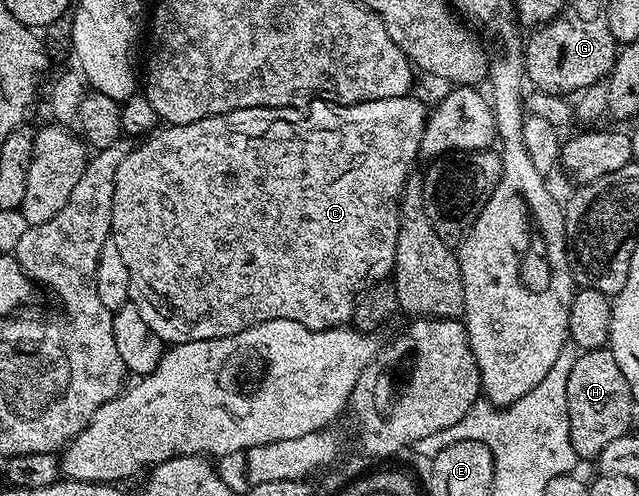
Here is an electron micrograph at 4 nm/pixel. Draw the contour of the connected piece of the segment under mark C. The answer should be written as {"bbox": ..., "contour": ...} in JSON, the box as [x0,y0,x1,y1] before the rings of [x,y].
{"bbox":[111,93,427,345],"contour":[[[410,93],[398,99],[367,101],[366,103],[356,103],[355,105],[347,105],[346,107],[338,107],[332,103],[314,101],[309,104],[306,111],[300,107],[252,107],[251,109],[235,109],[231,113],[212,115],[199,121],[162,126],[156,133],[150,134],[148,138],[138,142],[136,146],[130,149],[127,157],[123,157],[123,161],[119,161],[119,165],[115,169],[115,191],[113,193],[113,204],[111,205],[111,242],[119,249],[119,254],[123,256],[123,262],[127,264],[129,303],[135,309],[139,309],[139,317],[143,321],[147,321],[147,325],[160,337],[162,344],[172,345],[175,343],[186,343],[187,341],[207,341],[208,339],[218,339],[219,337],[231,337],[235,333],[243,333],[243,329],[251,329],[263,321],[275,321],[276,319],[299,321],[299,325],[307,325],[307,329],[315,329],[316,331],[326,331],[332,327],[348,324],[352,320],[353,313],[363,292],[366,289],[376,286],[379,281],[388,280],[393,270],[395,245],[399,237],[401,194],[405,188],[405,182],[409,180],[410,174],[414,170],[413,162],[419,159],[421,155],[423,129],[425,128],[425,120],[427,118],[427,106],[425,107],[424,101],[416,99],[415,96],[416,94]]]}

